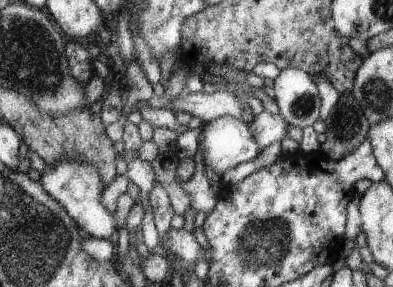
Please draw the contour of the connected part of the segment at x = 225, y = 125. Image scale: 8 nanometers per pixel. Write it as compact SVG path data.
M224 116L204 124L199 136L203 169L223 175L243 162L251 162L261 153L249 125L234 117Z

